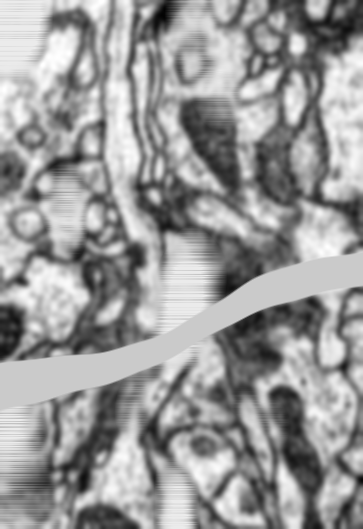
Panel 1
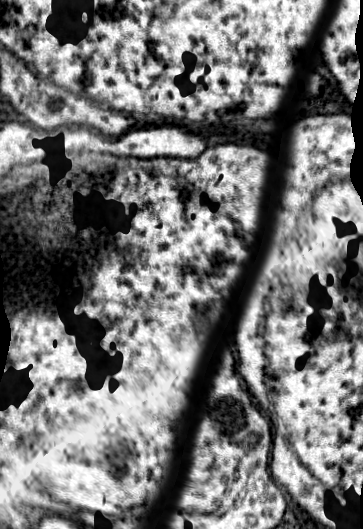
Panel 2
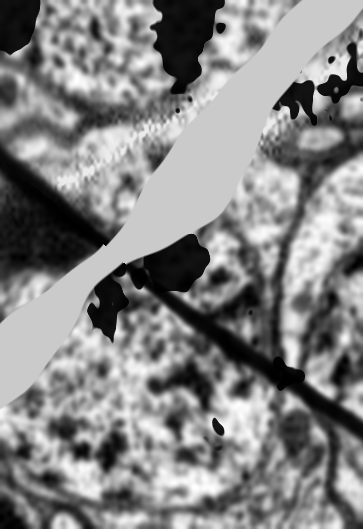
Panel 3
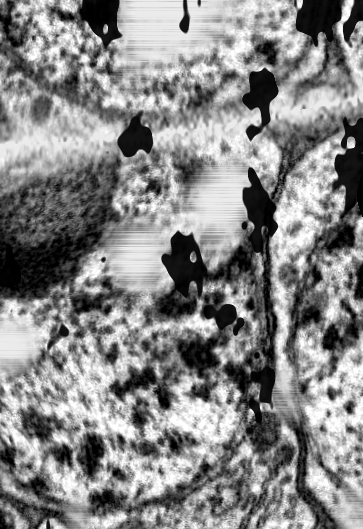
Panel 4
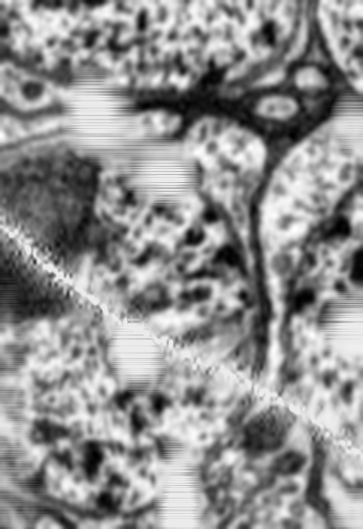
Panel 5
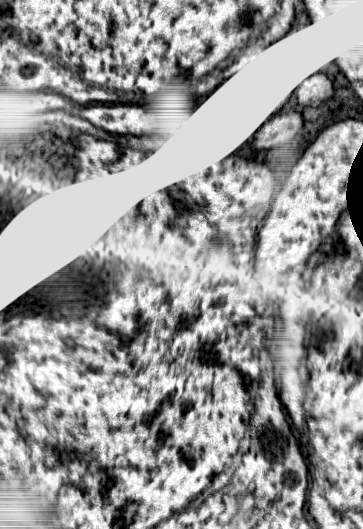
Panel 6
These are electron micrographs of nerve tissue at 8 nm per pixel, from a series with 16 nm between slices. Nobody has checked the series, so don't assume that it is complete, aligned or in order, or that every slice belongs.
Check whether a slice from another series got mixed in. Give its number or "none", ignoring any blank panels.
1

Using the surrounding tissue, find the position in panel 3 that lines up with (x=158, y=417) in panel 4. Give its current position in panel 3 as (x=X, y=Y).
(x=199, y=420)

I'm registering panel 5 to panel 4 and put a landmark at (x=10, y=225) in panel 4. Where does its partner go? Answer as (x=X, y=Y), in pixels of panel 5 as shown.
(x=13, y=211)

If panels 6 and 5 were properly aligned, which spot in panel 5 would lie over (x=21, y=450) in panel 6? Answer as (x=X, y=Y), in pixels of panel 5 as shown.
(x=11, y=427)

